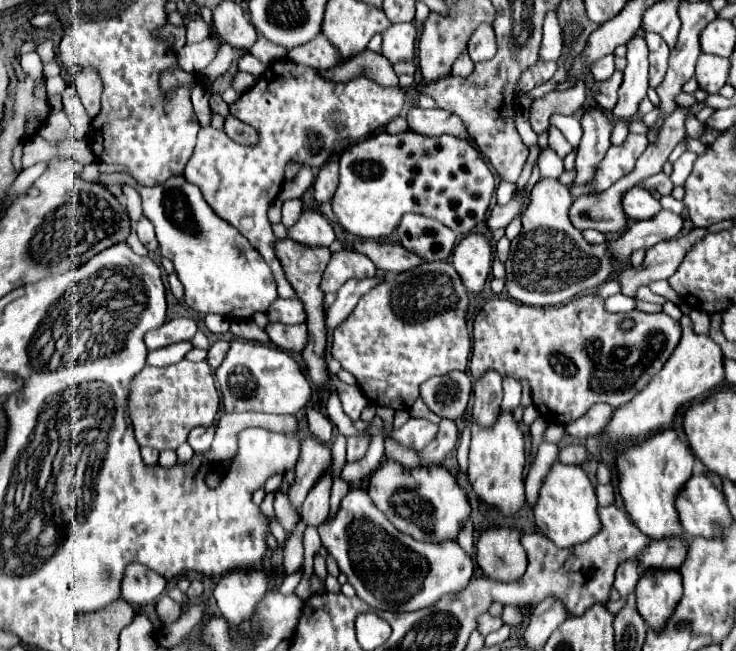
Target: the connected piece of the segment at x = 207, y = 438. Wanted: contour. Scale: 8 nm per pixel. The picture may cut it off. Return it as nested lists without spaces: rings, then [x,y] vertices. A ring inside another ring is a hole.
[[[196,427],[196,429],[192,429],[192,433],[188,437],[188,443],[196,453],[206,453],[212,445],[214,433],[216,433],[214,427]]]

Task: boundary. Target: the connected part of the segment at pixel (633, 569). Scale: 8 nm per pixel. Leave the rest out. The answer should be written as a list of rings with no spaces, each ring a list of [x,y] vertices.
[[[626,559],[618,565],[614,587],[620,591],[622,597],[626,597],[628,593],[632,593],[636,589],[636,583],[638,583],[640,575],[642,575],[640,573],[640,563],[636,559]]]

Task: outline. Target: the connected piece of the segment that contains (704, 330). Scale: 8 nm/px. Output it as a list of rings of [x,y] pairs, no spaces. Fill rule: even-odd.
[[[700,309],[692,310],[691,312],[699,313],[690,313],[690,318],[694,324],[694,330],[697,333],[709,335],[710,334],[710,316]]]

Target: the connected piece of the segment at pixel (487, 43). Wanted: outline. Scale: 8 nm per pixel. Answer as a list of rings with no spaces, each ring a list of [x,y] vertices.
[[[480,23],[480,25],[476,27],[476,31],[472,33],[472,37],[470,37],[470,41],[468,41],[468,53],[470,53],[472,61],[490,59],[490,57],[496,53],[496,41],[494,41],[492,25]]]

